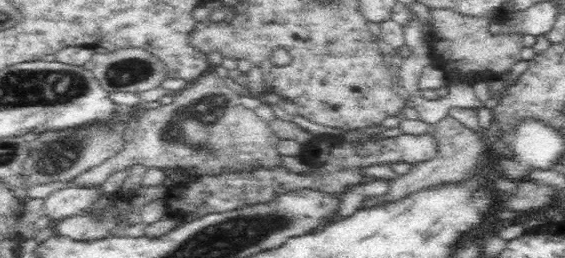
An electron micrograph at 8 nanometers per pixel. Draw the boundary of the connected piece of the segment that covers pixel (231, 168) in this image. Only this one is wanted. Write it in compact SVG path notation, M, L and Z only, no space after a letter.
M211 68L205 74L201 74L197 82L189 83L187 87L177 92L171 104L152 108L145 115L141 114L130 140L123 144L123 149L113 158L105 160L103 164L91 168L89 172L83 172L81 176L68 182L75 188L83 188L83 186L93 188L93 186L103 185L107 178L118 170L124 170L137 164L147 168L193 172L196 180L212 180L217 176L221 178L225 178L225 176L251 178L261 168L268 168L271 172L273 172L273 168L282 168L281 155L277 152L277 148L281 148L281 139L271 130L269 123L262 120L261 116L257 116L257 112L254 110L246 108L240 98L241 95L231 91L224 78Z

